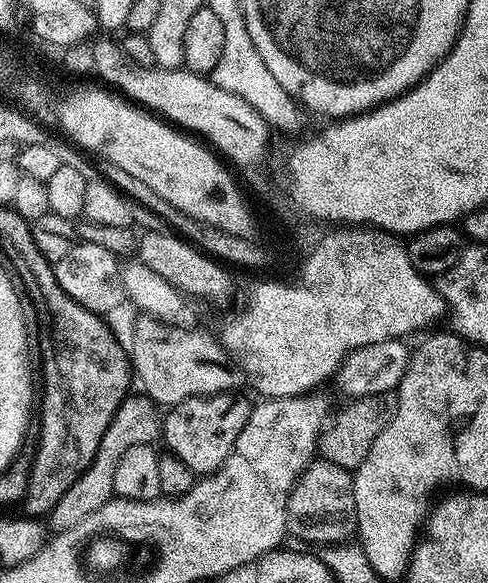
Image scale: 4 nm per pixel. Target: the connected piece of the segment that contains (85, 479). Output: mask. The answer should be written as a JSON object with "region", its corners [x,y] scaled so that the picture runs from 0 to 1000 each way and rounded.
{"region":[[[291,676],[264,678],[250,690],[238,714],[232,715],[230,727],[221,731],[213,744],[213,753],[205,758],[205,767],[199,768],[189,796],[158,820],[148,837],[125,852],[115,871],[102,878],[98,895],[109,911],[125,913],[148,907],[180,885],[193,883],[213,864],[225,861],[236,849],[238,801],[246,796],[254,777],[279,762],[309,763],[318,756],[316,751],[326,750],[328,720],[318,705],[322,707],[318,691]]]}

